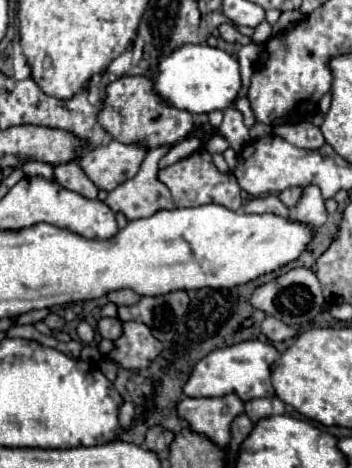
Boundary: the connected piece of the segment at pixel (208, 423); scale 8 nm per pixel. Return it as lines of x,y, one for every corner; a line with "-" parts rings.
237,394
219,398
189,398
177,402
177,416
189,424
189,430
215,442
217,446
229,444
229,424
243,412
243,400

